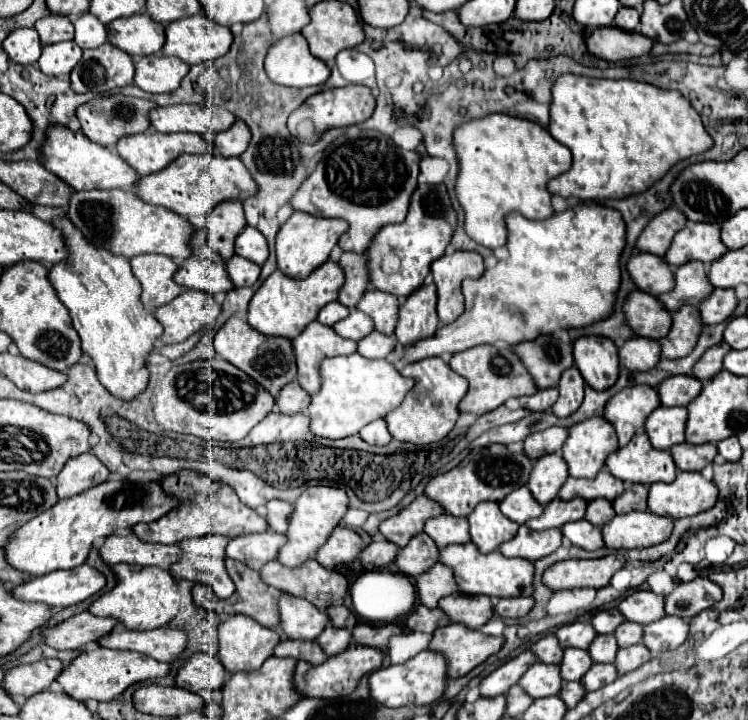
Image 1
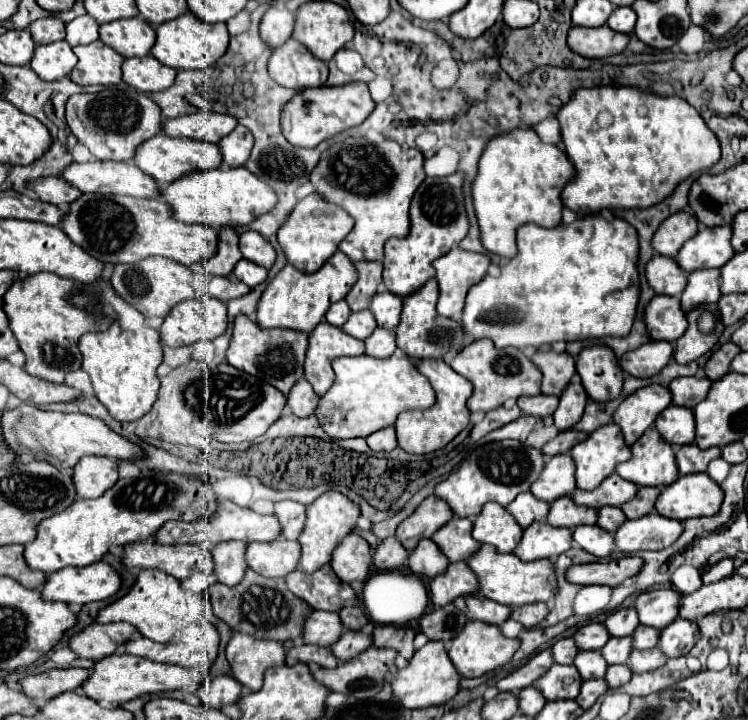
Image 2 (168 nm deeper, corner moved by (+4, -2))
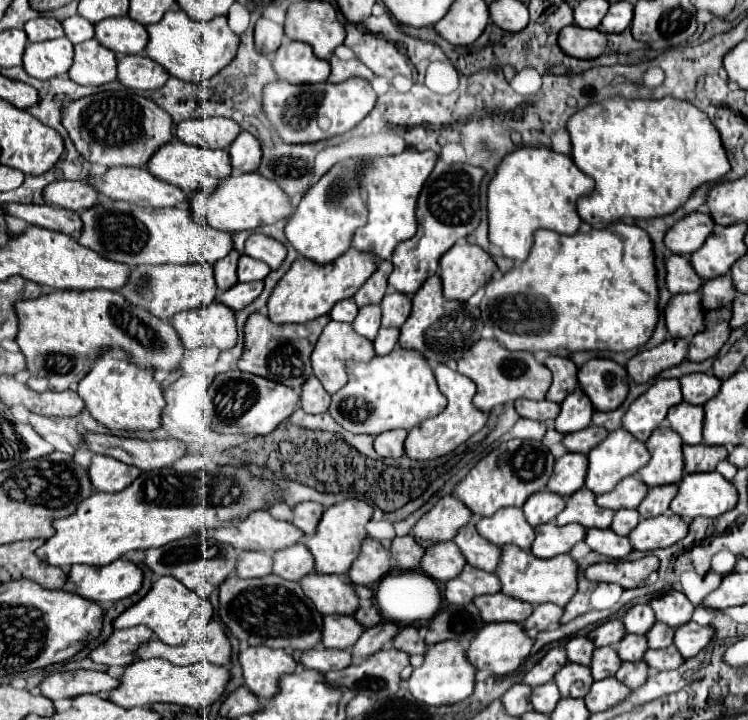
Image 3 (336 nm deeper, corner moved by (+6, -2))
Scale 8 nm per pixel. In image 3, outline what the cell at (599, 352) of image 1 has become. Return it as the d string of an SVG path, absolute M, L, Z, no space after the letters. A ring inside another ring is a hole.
M591 359L579 369L579 385L597 411L613 411L629 393L629 375L611 359Z

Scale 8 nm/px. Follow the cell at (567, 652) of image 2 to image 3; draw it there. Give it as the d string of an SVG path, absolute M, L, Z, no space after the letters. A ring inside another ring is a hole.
M577 635L565 645L565 649L567 649L569 661L579 663L579 665L589 665L595 651L595 643L583 635Z

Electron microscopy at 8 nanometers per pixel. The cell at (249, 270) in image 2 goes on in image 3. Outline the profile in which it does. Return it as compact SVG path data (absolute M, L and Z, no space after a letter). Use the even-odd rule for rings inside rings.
M241 255L239 259L239 269L237 269L237 275L239 275L239 281L261 281L269 275L269 265L259 261L259 259L253 259L249 255Z

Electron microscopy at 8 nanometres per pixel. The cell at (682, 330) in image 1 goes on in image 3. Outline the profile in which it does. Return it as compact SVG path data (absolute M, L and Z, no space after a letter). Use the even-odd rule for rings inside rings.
M721 307L705 311L707 329L699 335L695 335L689 343L689 361L705 361L709 357L715 357L719 349L729 339L731 327L731 307Z

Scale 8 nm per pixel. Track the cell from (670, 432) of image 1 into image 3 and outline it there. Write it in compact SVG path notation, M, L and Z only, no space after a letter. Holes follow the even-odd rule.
M679 403L671 407L667 421L671 429L677 431L687 445L697 445L703 441L703 407L691 403Z

